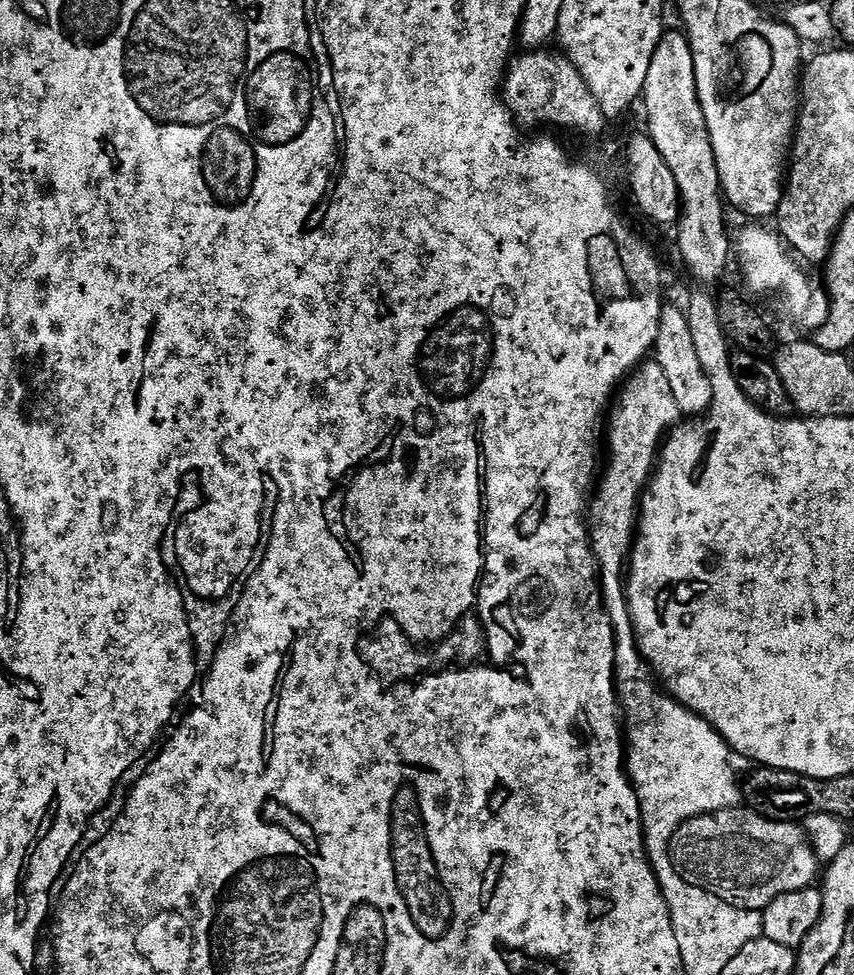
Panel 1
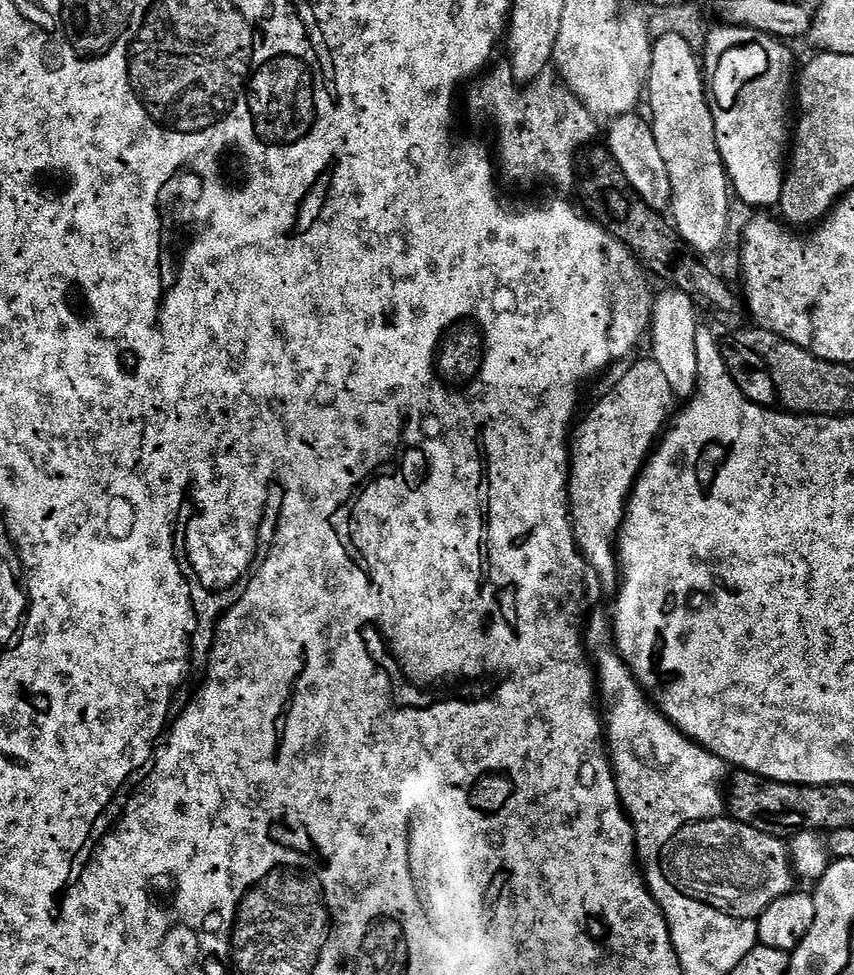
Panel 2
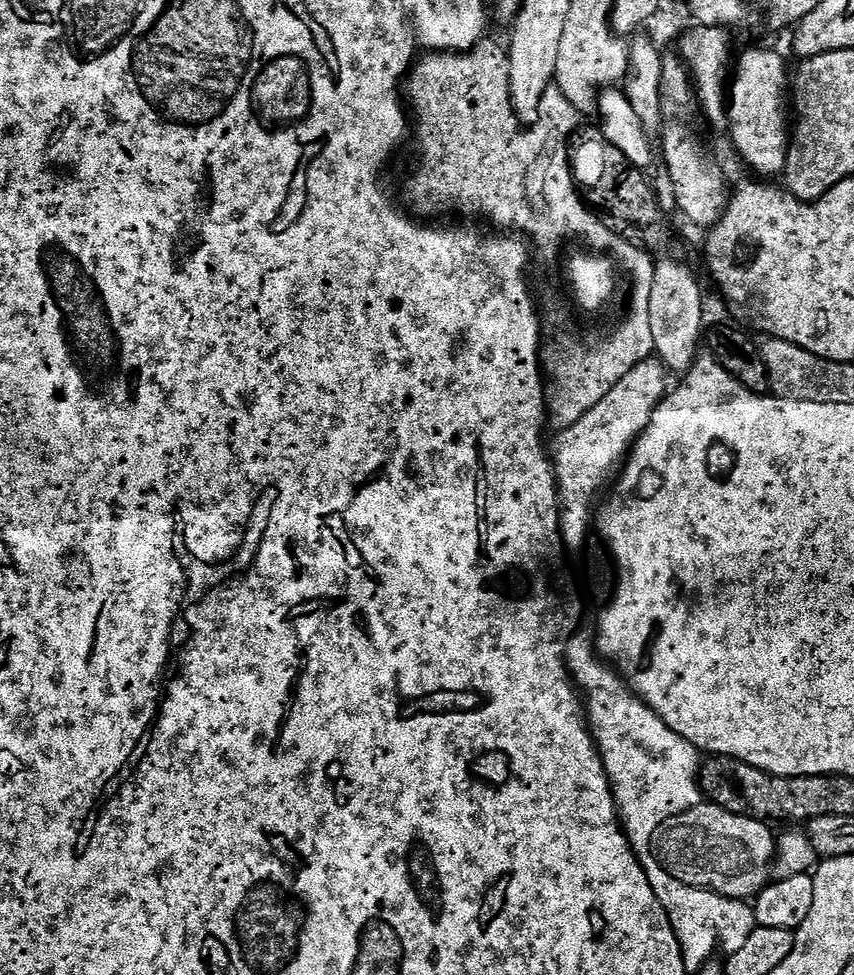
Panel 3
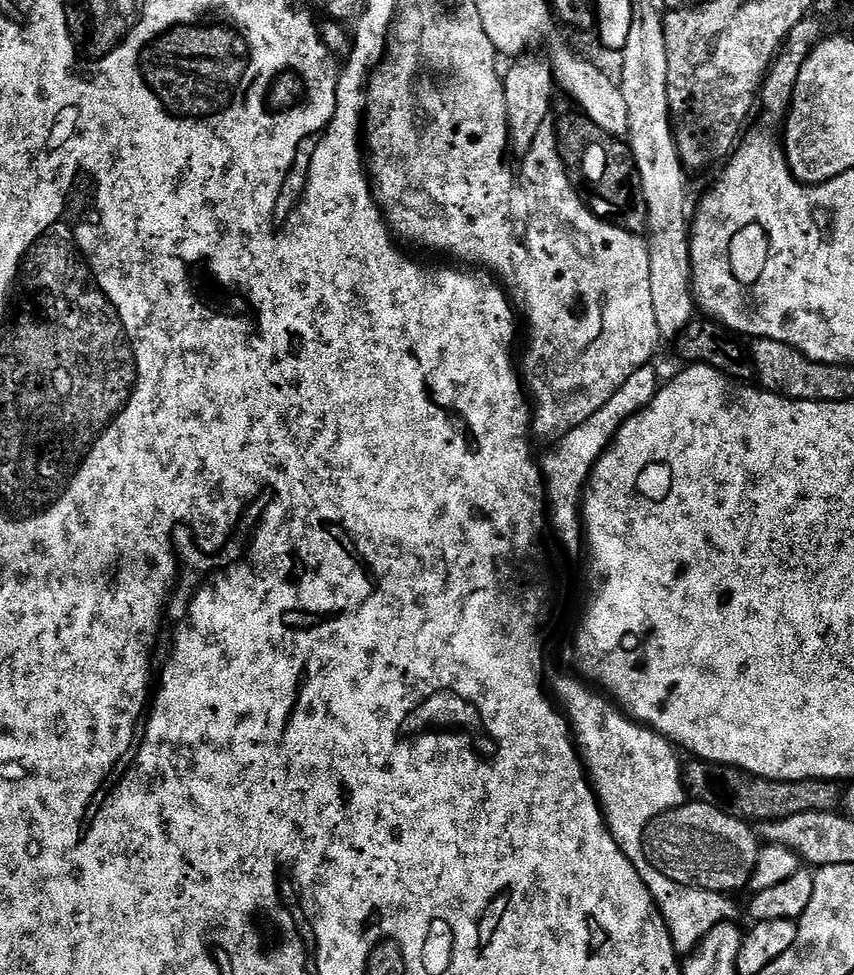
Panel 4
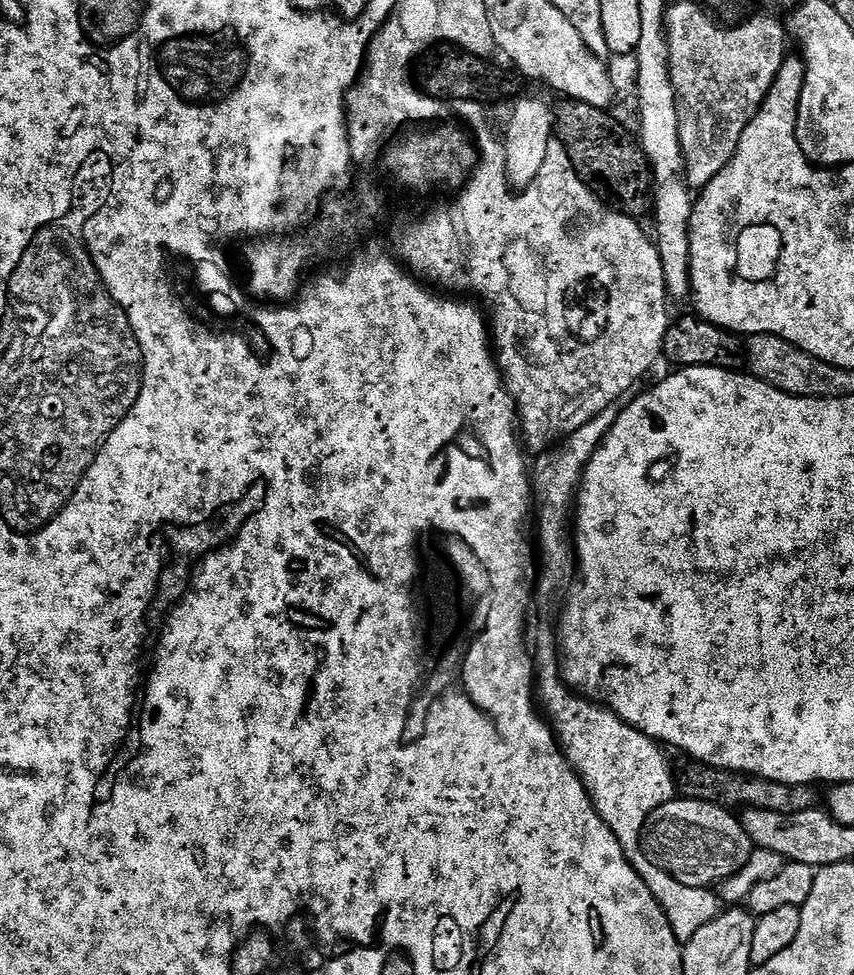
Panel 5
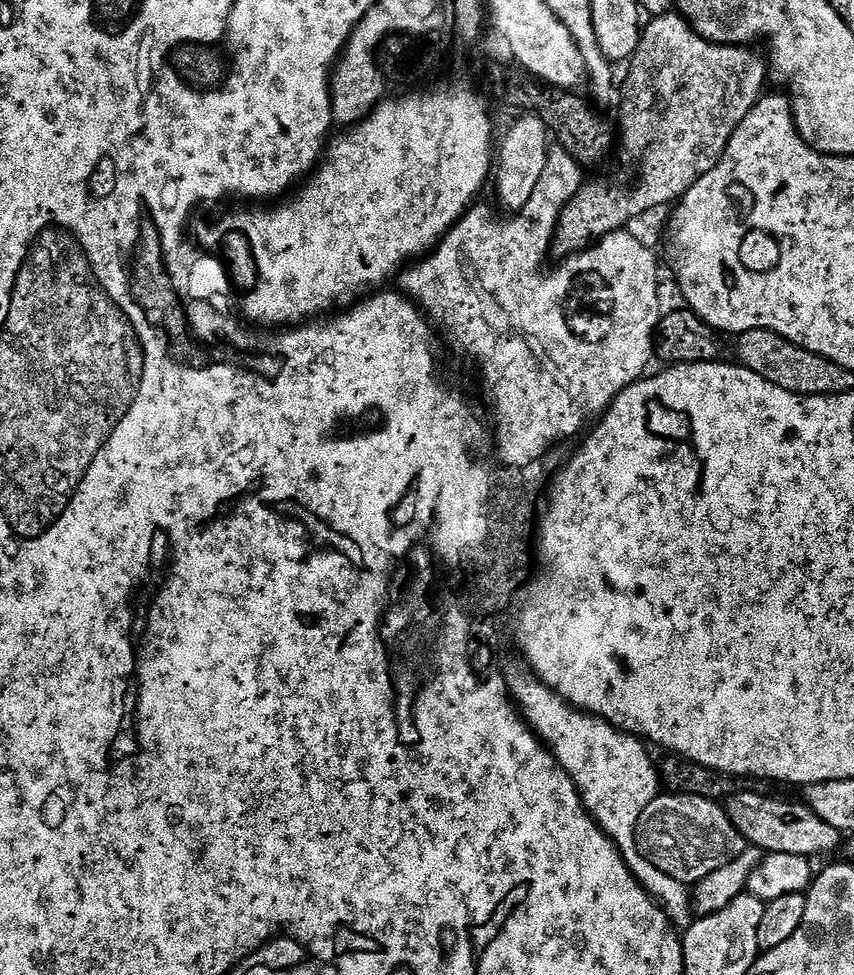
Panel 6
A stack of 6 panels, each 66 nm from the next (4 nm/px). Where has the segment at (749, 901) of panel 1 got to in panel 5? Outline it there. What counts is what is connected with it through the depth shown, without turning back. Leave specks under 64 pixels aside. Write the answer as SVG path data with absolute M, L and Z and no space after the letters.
M674 798L649 814L640 834L640 847L643 859L654 862L654 866L678 882L706 889L728 880L739 868L746 866L754 850L751 838L729 809L683 798Z

